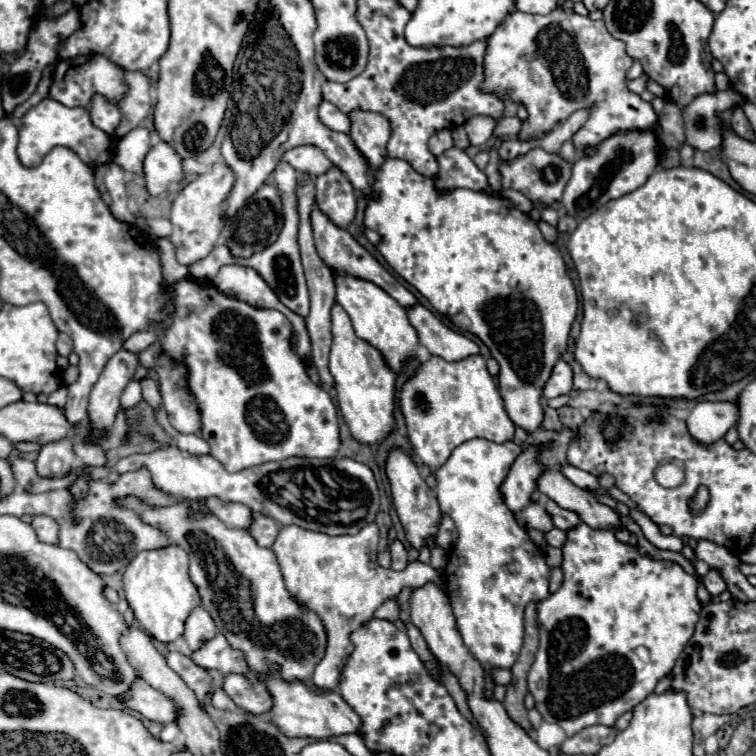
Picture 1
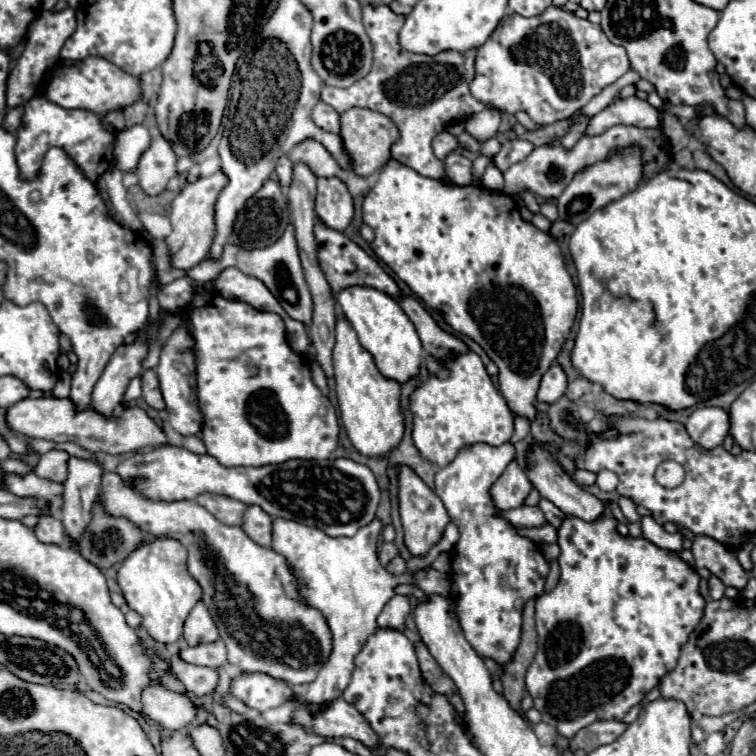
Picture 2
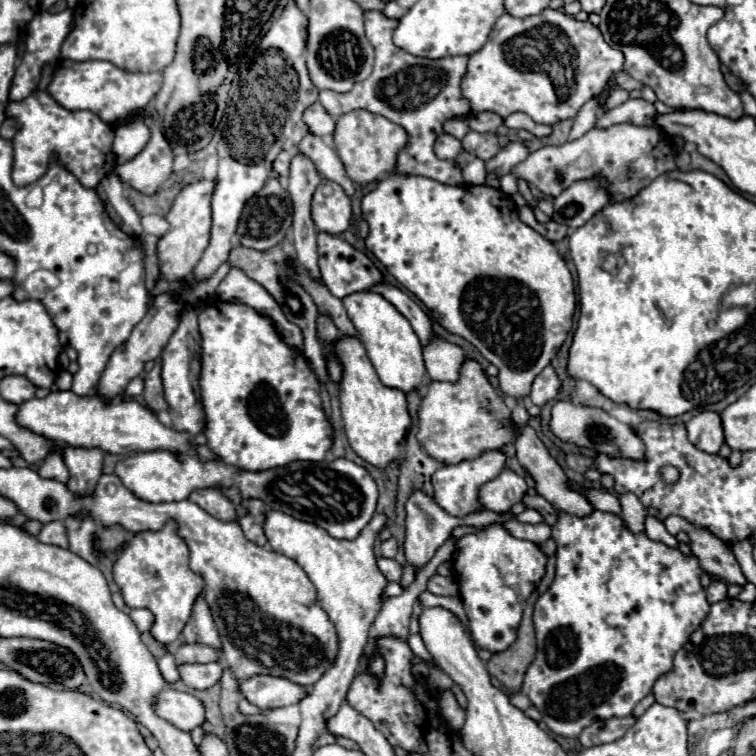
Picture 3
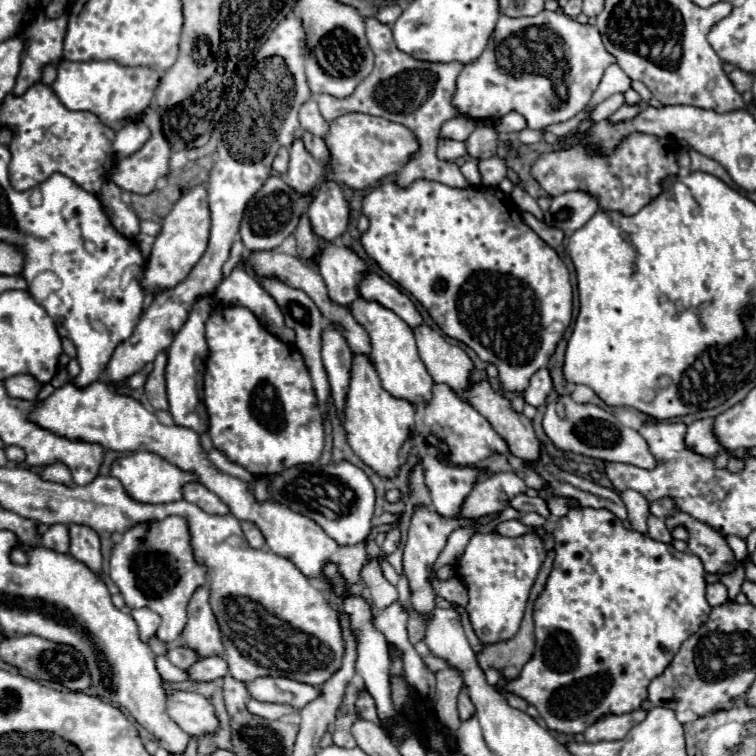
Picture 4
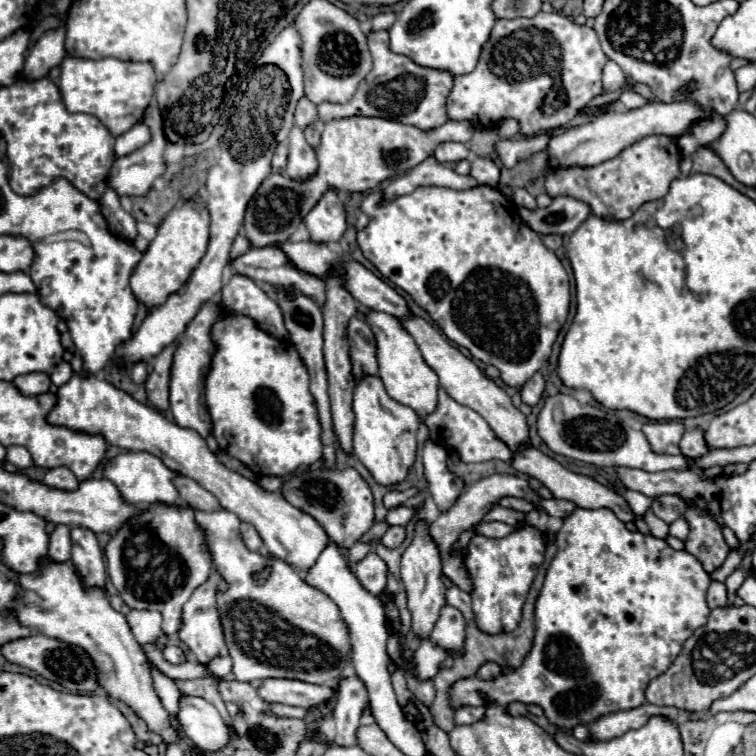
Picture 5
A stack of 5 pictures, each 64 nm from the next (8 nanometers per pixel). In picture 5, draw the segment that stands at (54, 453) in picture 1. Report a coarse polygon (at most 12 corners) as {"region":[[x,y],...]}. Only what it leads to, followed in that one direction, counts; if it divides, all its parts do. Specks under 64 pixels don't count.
{"region":[[68,468],[46,472],[44,484],[76,490],[80,482]]}

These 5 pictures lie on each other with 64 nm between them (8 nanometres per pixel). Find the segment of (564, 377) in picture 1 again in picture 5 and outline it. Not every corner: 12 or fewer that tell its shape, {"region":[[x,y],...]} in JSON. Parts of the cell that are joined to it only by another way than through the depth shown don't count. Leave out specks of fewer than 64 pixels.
{"region":[[536,372],[520,390],[528,406],[536,406],[546,380]]}

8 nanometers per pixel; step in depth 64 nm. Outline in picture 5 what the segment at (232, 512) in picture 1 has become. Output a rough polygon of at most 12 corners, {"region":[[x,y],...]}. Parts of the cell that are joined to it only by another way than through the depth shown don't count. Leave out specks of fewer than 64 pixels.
{"region":[[174,480],[180,500],[192,508],[222,510],[216,496],[196,480]]}

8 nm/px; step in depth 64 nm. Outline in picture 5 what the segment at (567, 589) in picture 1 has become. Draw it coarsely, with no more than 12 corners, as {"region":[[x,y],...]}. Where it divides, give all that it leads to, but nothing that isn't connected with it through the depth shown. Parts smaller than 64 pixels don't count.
{"region":[[576,508],[516,672],[460,704],[572,730],[642,706],[708,622],[690,552]]}

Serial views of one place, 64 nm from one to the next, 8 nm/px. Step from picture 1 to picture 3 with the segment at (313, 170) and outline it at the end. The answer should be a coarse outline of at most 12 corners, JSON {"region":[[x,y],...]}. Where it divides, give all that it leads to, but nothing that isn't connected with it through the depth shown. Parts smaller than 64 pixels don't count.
{"region":[[304,136],[296,152],[310,158],[324,178],[338,182],[348,196],[348,178],[340,156],[320,136]]}

